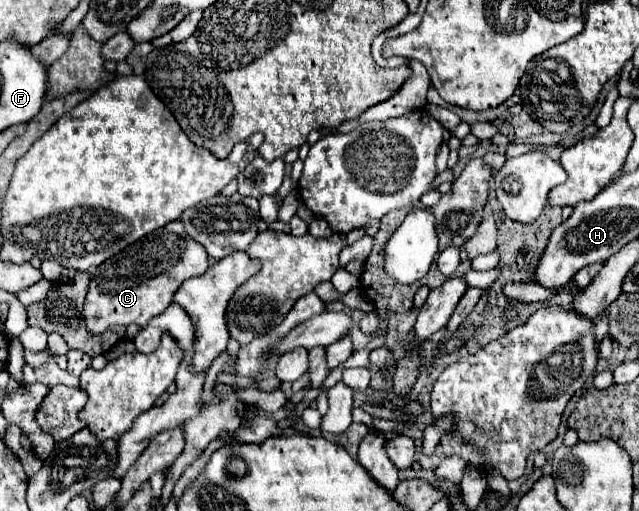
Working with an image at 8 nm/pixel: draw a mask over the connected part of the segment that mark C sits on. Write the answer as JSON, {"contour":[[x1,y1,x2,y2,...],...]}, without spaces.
{"contour":[[172,221,166,227,152,231,144,239,122,249,118,255,106,259,94,271,84,301,84,321,88,331,104,333,112,325,128,327,130,323,146,327,152,317,164,313,178,287,186,279,204,273,208,265,204,247,186,233,182,221]]}

